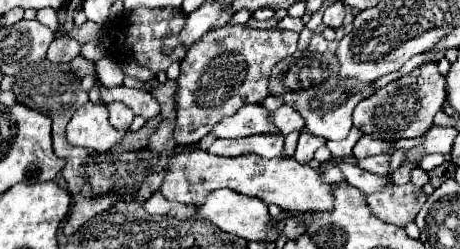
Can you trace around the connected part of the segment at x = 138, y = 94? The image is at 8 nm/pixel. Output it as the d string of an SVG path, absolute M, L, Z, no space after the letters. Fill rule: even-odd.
M100 83L98 87L100 91L100 97L104 103L112 103L112 101L122 101L126 103L134 115L142 115L142 117L156 117L158 111L160 111L160 105L158 101L148 93L148 91L142 91L142 89L130 89L126 85L120 85L120 87L106 87Z

